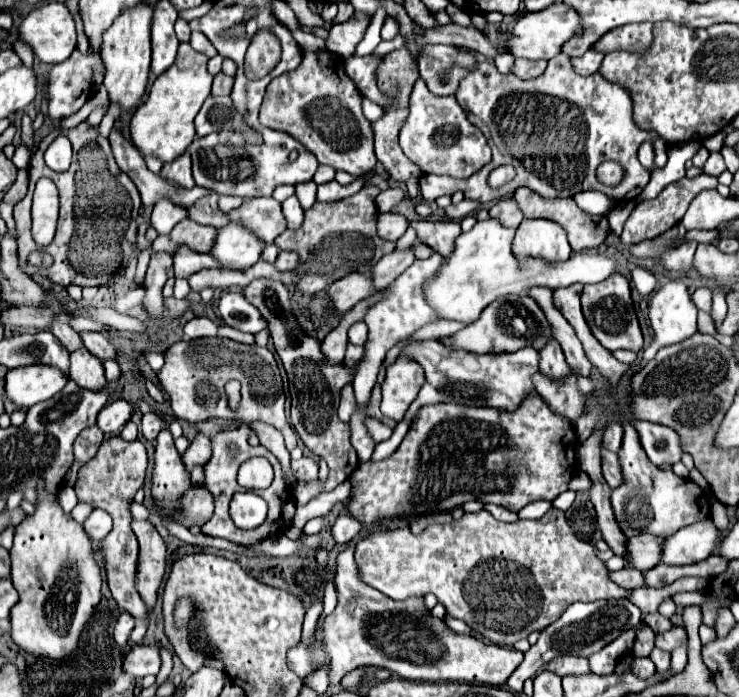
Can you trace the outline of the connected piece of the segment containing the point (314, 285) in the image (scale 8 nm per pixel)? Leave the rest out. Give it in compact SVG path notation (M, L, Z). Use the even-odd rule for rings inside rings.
M364 186L358 194L340 200L322 204L316 202L304 212L304 222L300 230L285 230L276 238L280 250L294 250L300 254L300 262L306 268L306 276L296 284L300 290L318 294L326 290L334 280L342 278L348 272L370 272L374 264L396 248L396 242L378 238L376 220L378 210L374 198L380 194L378 186Z

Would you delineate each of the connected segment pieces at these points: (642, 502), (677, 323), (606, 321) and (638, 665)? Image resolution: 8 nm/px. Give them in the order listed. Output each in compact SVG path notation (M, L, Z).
M622 420L622 426L624 426L624 440L618 458L624 472L624 484L612 490L612 506L622 532L628 538L638 536L642 532L654 536L672 536L680 528L706 518L706 512L698 502L698 498L702 496L700 486L688 478L676 476L670 468L654 466L650 458L646 458L646 452L642 450L638 434L632 428L632 424L628 420Z
M672 280L668 284L660 286L658 290L654 290L650 306L648 306L648 320L650 320L650 326L654 330L654 342L643 351L643 361L652 360L658 352L658 348L662 348L662 346L678 344L686 338L690 338L696 332L696 314L698 314L698 310L694 306L694 302L690 300L690 292L688 292L684 282Z
M614 274L606 278L606 282L600 284L588 284L584 286L582 292L582 312L584 318L596 336L596 340L606 348L606 350L632 350L640 352L642 348L642 332L632 308L632 298L630 298L630 284L622 274Z
M634 658L632 660L632 672L640 678L648 678L656 672L656 668L654 668L654 662L650 658Z

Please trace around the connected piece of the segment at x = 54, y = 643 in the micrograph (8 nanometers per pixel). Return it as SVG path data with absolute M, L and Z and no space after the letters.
M38 486L34 514L26 516L14 530L12 584L20 600L10 610L12 640L30 654L60 660L68 656L80 640L80 632L100 602L100 566L94 560L92 540L66 514L46 486Z

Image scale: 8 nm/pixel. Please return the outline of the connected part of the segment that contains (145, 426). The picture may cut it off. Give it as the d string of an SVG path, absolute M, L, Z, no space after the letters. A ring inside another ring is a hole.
M150 412L150 414L142 416L142 434L146 440L154 440L158 436L158 432L162 430L162 426L164 426L164 422L158 414Z

